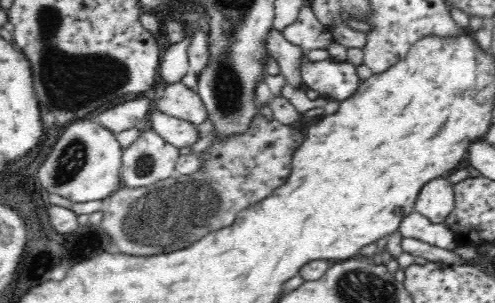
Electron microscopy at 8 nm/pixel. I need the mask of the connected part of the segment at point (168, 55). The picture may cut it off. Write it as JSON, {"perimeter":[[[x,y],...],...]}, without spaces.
{"perimeter":[[[189,38],[179,43],[171,44],[160,59],[159,73],[161,79],[167,84],[181,82],[192,67],[189,65],[188,45]]]}

